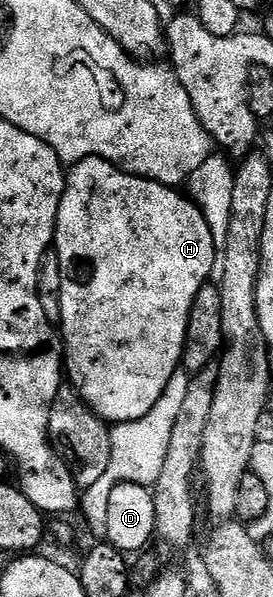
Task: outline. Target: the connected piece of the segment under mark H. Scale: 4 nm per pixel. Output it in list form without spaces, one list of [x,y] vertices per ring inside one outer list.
[[[85,158],[73,163],[66,176],[66,191],[60,200],[58,226],[54,230],[52,243],[53,253],[58,253],[58,314],[62,317],[60,337],[64,343],[64,370],[88,408],[92,408],[92,412],[96,412],[96,416],[100,416],[108,424],[131,422],[140,420],[140,416],[148,416],[156,400],[160,400],[164,388],[168,388],[168,380],[172,380],[172,376],[180,369],[182,354],[186,351],[188,320],[192,304],[196,300],[196,292],[200,292],[200,288],[207,285],[209,272],[216,260],[216,248],[208,220],[193,199],[185,193],[182,195],[182,192],[172,186],[126,174],[103,158]]]

